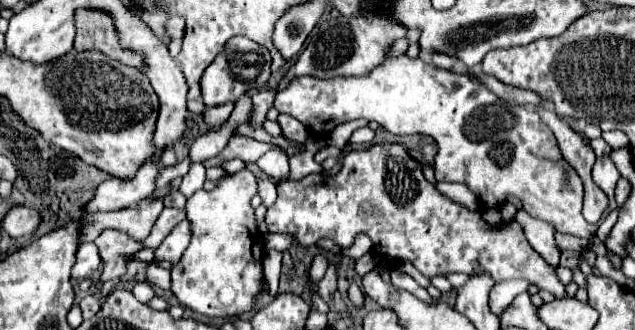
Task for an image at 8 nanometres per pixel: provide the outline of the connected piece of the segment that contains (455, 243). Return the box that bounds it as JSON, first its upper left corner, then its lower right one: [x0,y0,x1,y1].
[267,143,569,299]

